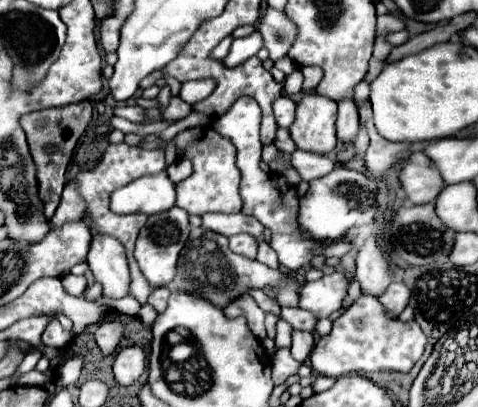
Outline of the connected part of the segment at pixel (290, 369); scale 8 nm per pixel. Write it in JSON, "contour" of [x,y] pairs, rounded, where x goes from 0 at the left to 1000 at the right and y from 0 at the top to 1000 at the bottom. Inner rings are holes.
{"contour":[[[584,857],[571,882],[571,941],[588,946],[600,936],[600,926],[617,921],[626,907],[626,887],[617,887],[605,867],[605,857]]]}

